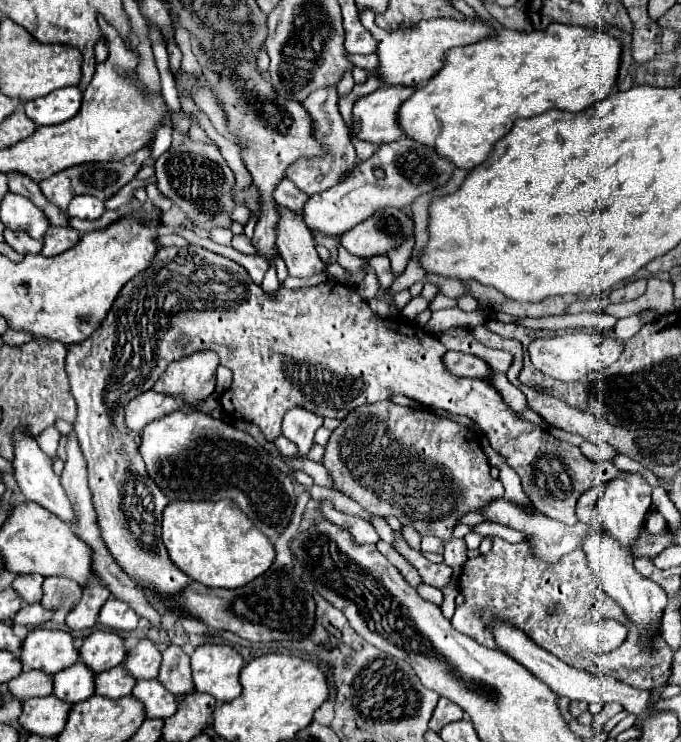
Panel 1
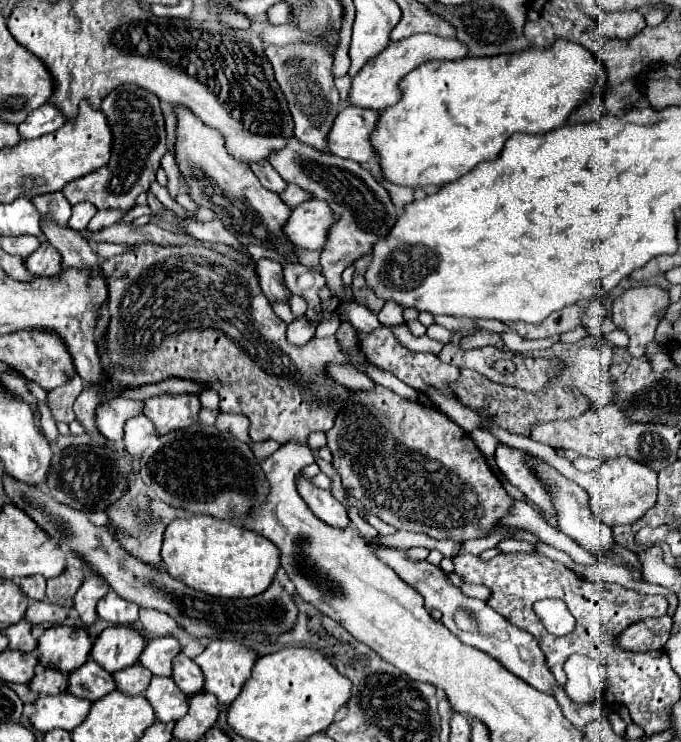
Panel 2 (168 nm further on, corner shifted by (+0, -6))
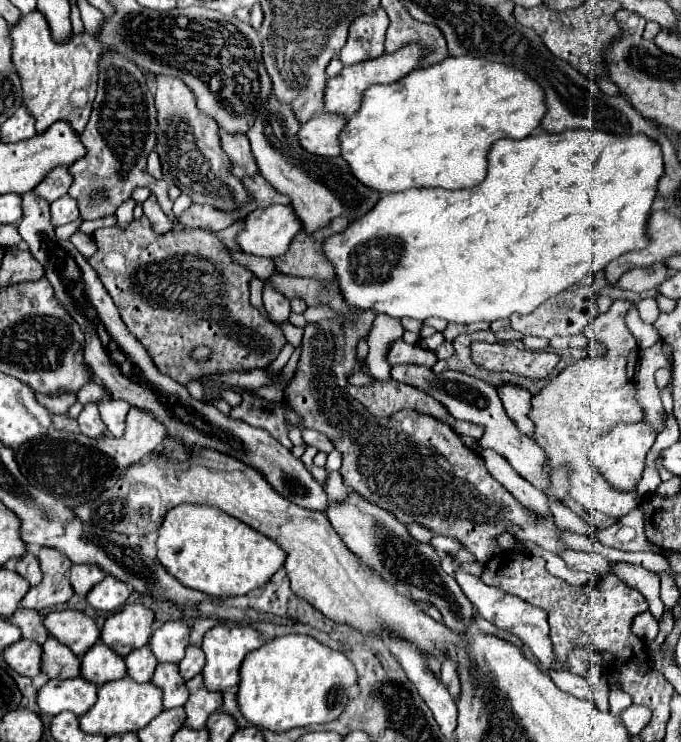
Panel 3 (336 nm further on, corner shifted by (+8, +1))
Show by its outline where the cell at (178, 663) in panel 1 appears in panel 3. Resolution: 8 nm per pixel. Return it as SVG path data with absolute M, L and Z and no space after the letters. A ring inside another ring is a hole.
M189 645L187 651L185 651L185 657L183 657L181 663L179 663L179 673L181 673L181 677L183 677L185 681L189 681L189 679L193 679L197 673L201 673L203 665L205 665L205 655L203 655L201 647Z

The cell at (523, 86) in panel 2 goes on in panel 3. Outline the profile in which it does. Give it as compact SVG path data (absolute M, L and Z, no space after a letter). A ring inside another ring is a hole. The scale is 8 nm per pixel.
M447 57L435 65L415 69L399 81L373 85L363 95L361 109L347 119L341 133L341 155L353 175L379 193L395 193L411 187L473 187L487 175L487 153L497 139L523 139L545 117L545 93L525 71L487 61L483 57Z

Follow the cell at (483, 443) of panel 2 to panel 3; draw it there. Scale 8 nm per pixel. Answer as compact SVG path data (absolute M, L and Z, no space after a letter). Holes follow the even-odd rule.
M395 365L391 375L393 375L395 381L407 383L407 385L415 385L415 387L425 389L427 393L431 393L437 401L441 401L453 413L453 417L467 419L467 421L473 421L477 425L483 425L485 427L485 435L479 439L479 445L489 447L489 449L497 451L499 455L503 455L523 479L527 479L533 487L543 491L551 501L555 501L559 505L565 505L561 499L549 495L551 471L549 471L547 453L539 445L535 445L529 437L525 437L525 435L521 435L517 431L515 423L507 417L505 407L501 405L499 393L497 393L497 389L493 385L489 385L489 383L485 383L481 379L475 379L471 375L465 375L461 371L445 371L445 373L435 375L431 369L421 367L421 365Z

